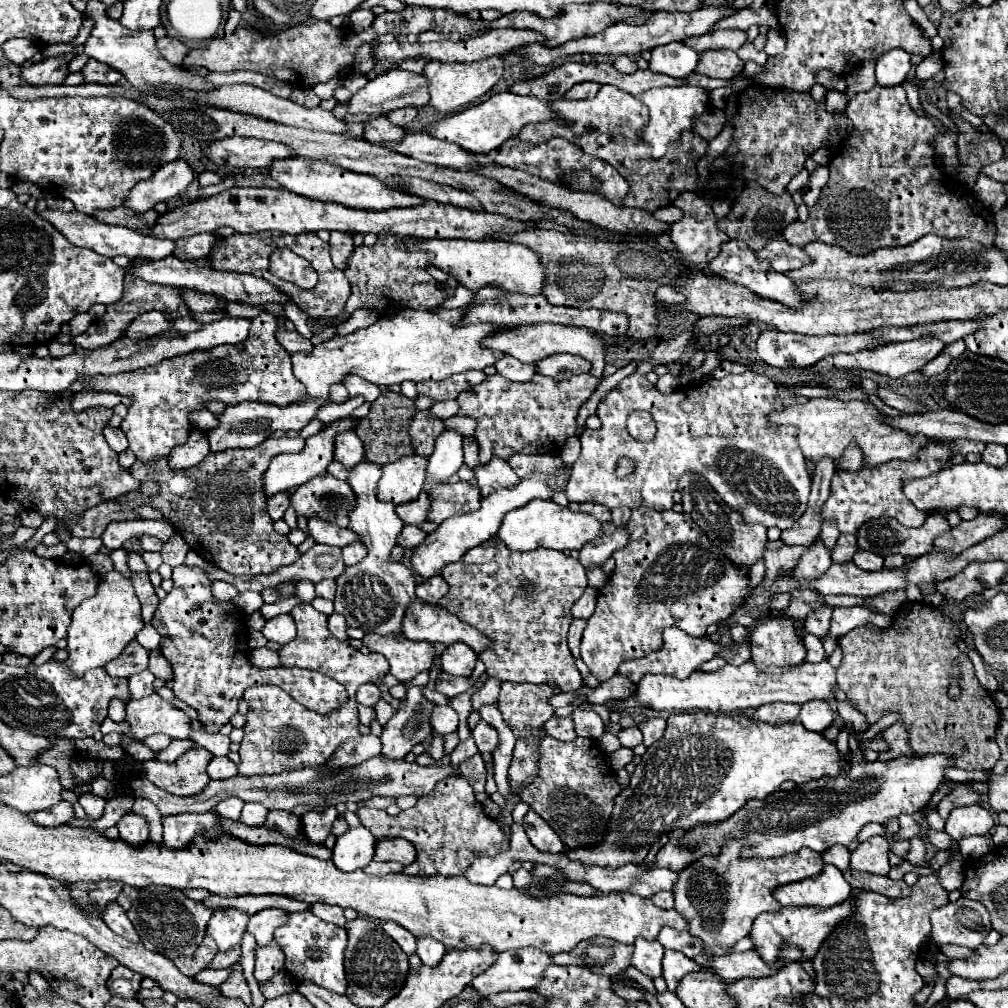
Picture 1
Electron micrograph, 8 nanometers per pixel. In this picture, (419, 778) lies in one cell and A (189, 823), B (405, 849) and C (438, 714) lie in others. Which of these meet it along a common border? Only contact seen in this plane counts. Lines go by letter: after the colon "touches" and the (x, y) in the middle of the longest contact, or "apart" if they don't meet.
A: touches (189, 812)
B: apart
C: apart

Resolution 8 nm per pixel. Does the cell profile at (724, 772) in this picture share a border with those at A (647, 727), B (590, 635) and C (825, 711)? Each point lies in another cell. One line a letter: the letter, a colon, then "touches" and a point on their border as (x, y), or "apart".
A: touches (661, 735)
B: apart
C: touches (807, 729)

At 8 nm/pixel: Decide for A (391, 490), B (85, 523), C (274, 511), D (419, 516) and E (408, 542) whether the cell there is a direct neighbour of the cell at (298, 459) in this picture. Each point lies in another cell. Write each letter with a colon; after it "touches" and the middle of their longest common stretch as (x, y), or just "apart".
A: apart
B: touches (269, 463)
C: touches (276, 494)
D: apart
E: apart

